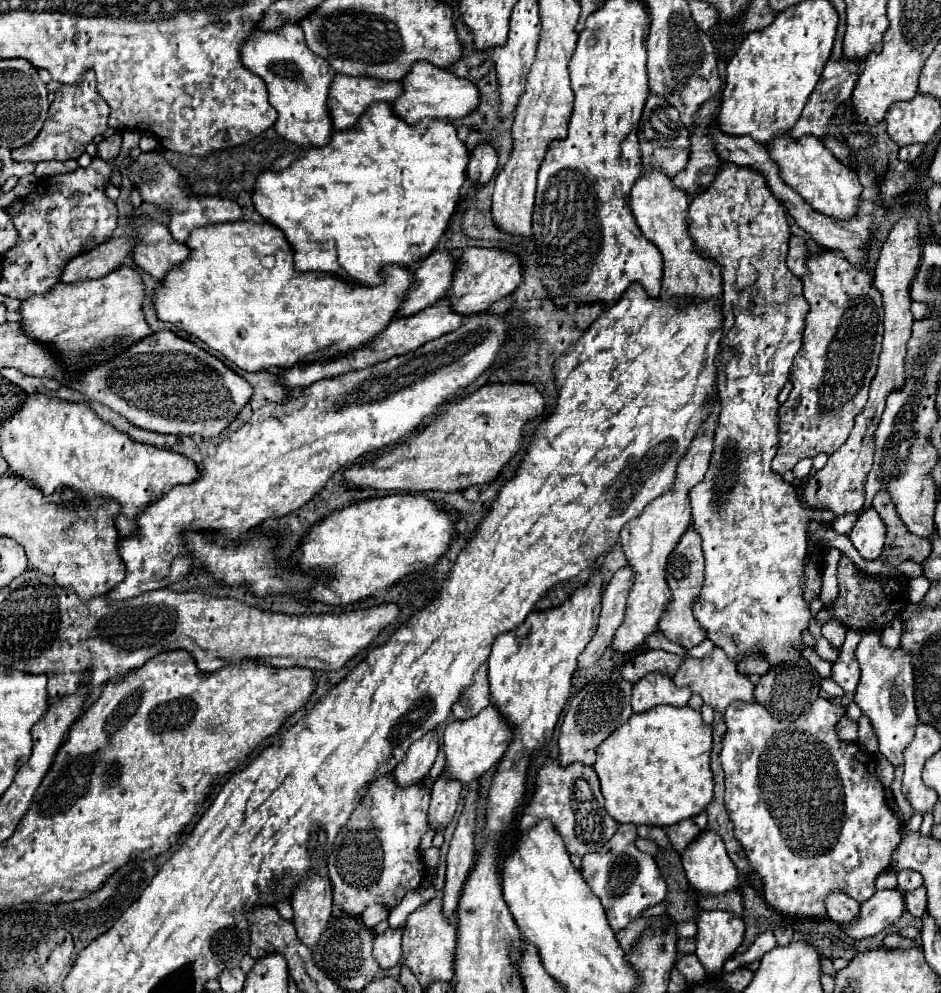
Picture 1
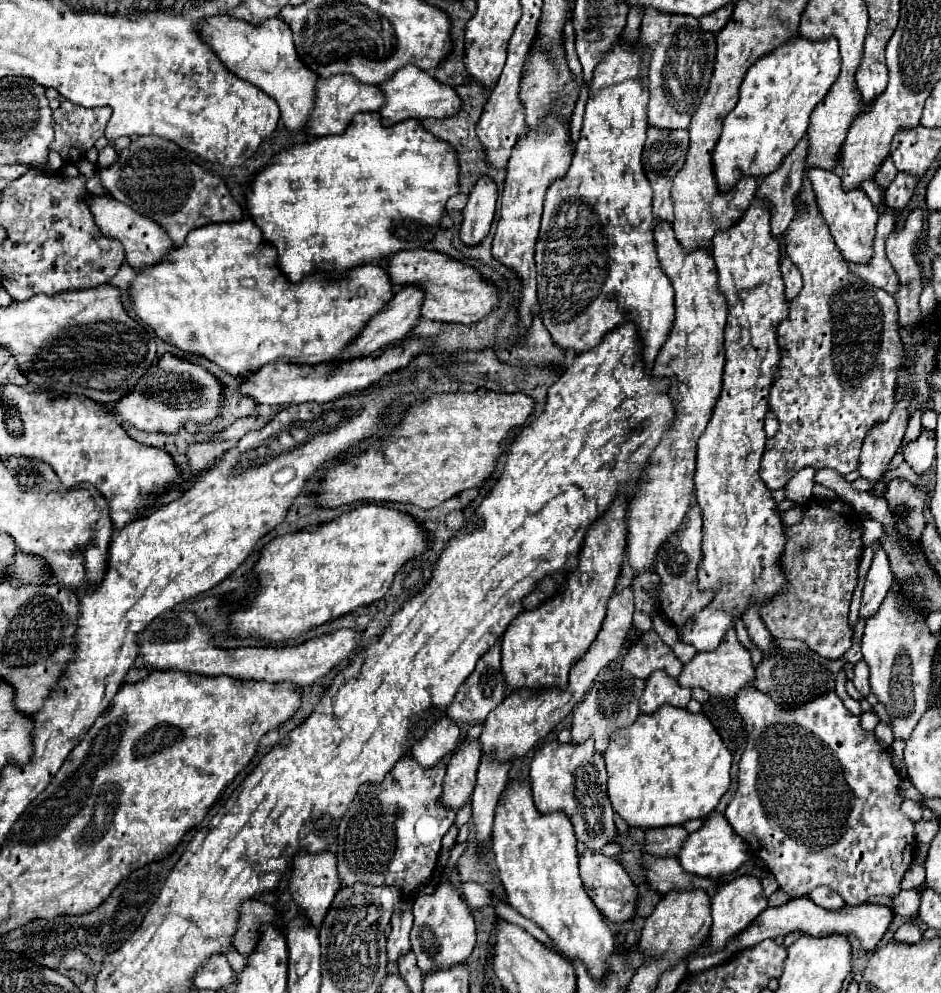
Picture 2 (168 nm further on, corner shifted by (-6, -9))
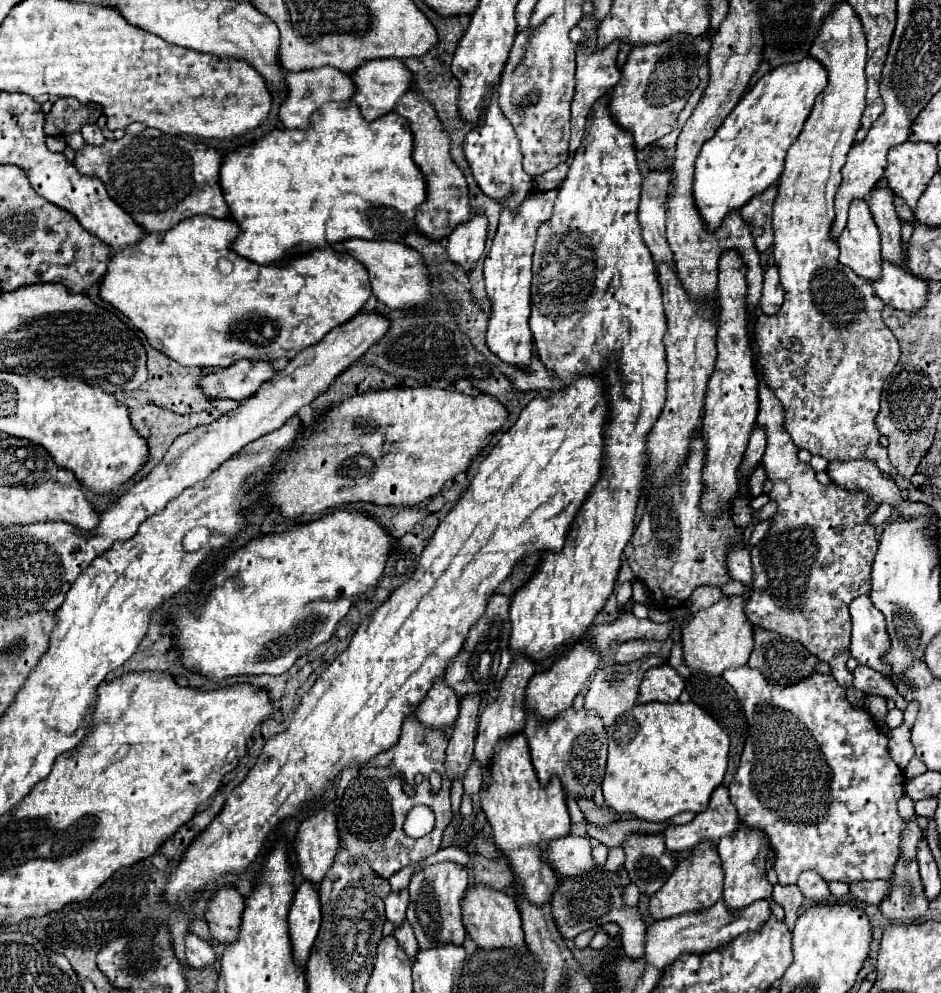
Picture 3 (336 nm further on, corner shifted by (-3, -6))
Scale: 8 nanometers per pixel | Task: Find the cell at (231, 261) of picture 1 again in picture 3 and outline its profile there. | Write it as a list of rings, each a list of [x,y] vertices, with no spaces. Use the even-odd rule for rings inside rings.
[[[191,217],[187,221],[181,221],[175,229],[171,229],[171,233],[163,233],[163,237],[159,237],[159,233],[153,233],[153,235],[147,233],[145,239],[137,247],[125,249],[123,253],[115,253],[115,261],[111,261],[111,267],[107,269],[107,273],[103,277],[103,283],[101,283],[101,297],[107,303],[111,303],[115,309],[119,309],[125,317],[129,317],[133,321],[133,325],[145,333],[149,343],[155,349],[159,349],[161,353],[165,353],[167,357],[175,359],[177,363],[181,363],[185,367],[215,369],[215,367],[229,367],[231,363],[235,363],[239,359],[267,359],[267,361],[273,361],[273,359],[279,359],[279,357],[293,359],[305,347],[311,347],[311,345],[319,343],[331,329],[335,329],[335,327],[347,323],[349,319],[353,319],[363,309],[367,299],[373,295],[371,285],[369,285],[369,273],[367,273],[365,265],[359,263],[357,259],[353,259],[345,251],[315,249],[315,253],[307,253],[307,257],[297,257],[295,261],[287,261],[287,265],[255,265],[255,263],[243,259],[241,255],[237,255],[231,249],[231,245],[239,237],[239,233],[241,233],[239,225],[233,219],[217,219],[214,217]],[[267,323],[273,325],[273,335],[271,337],[267,337],[265,329],[263,329]]]

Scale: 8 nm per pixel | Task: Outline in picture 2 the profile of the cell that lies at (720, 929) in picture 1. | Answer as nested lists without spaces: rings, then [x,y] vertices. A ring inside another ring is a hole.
[[[738,876],[730,882],[724,882],[718,886],[714,898],[712,898],[712,928],[710,928],[710,944],[700,948],[698,954],[708,954],[708,952],[718,952],[726,946],[730,938],[734,938],[738,932],[742,932],[750,922],[768,906],[768,900],[762,892],[762,884],[754,876]]]

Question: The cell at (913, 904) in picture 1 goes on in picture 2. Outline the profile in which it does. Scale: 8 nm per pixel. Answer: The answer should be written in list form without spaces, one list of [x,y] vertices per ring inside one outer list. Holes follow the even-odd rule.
[[[900,890],[894,898],[892,898],[892,912],[900,914],[908,920],[912,920],[914,916],[918,916],[918,904],[920,904],[920,892],[918,890]]]

